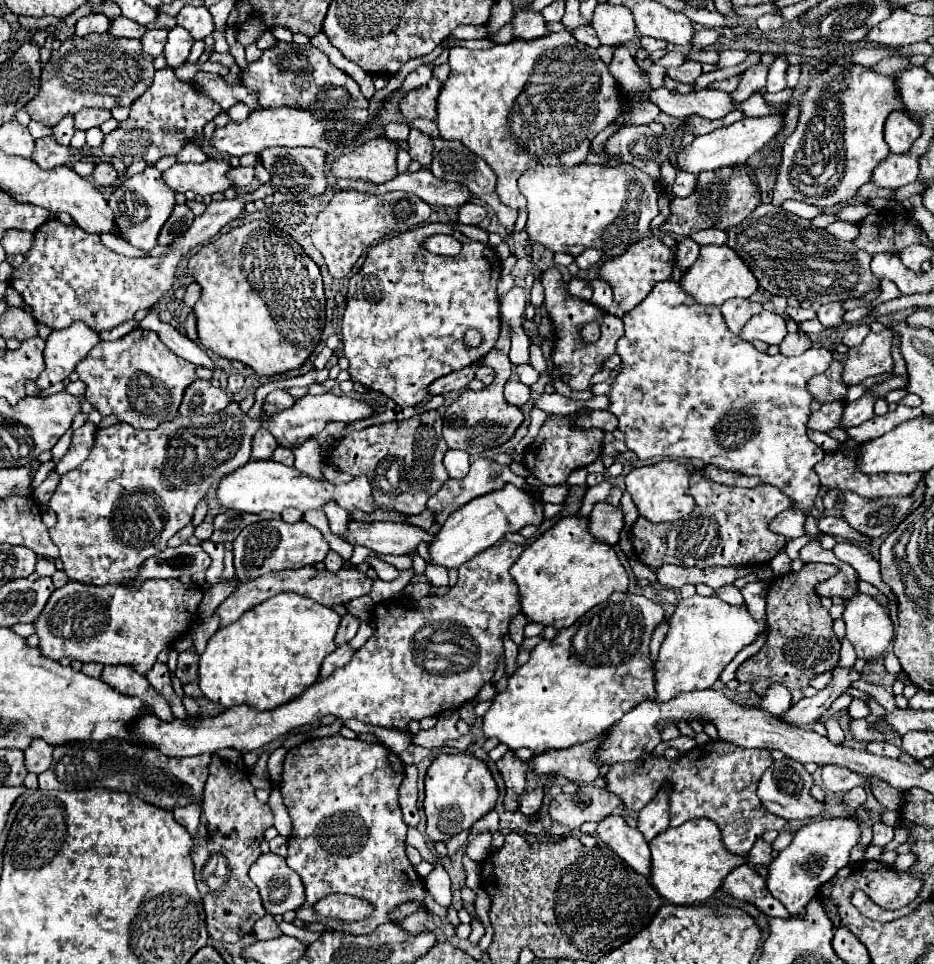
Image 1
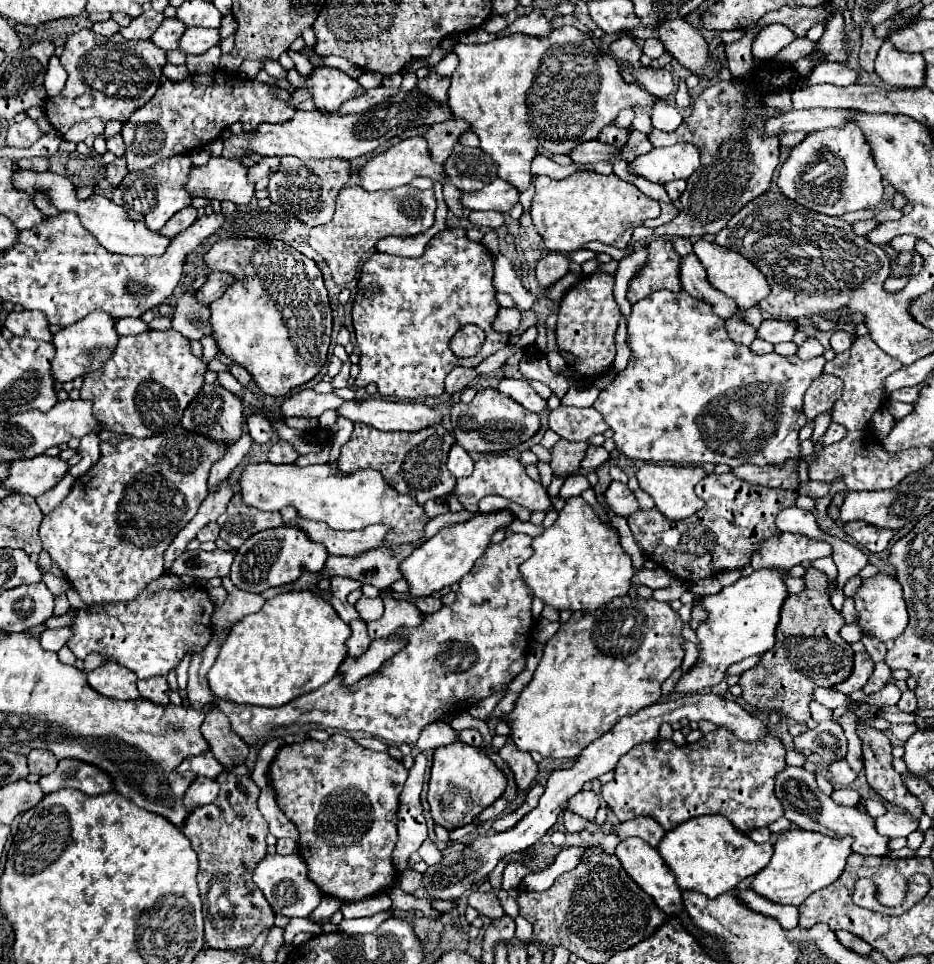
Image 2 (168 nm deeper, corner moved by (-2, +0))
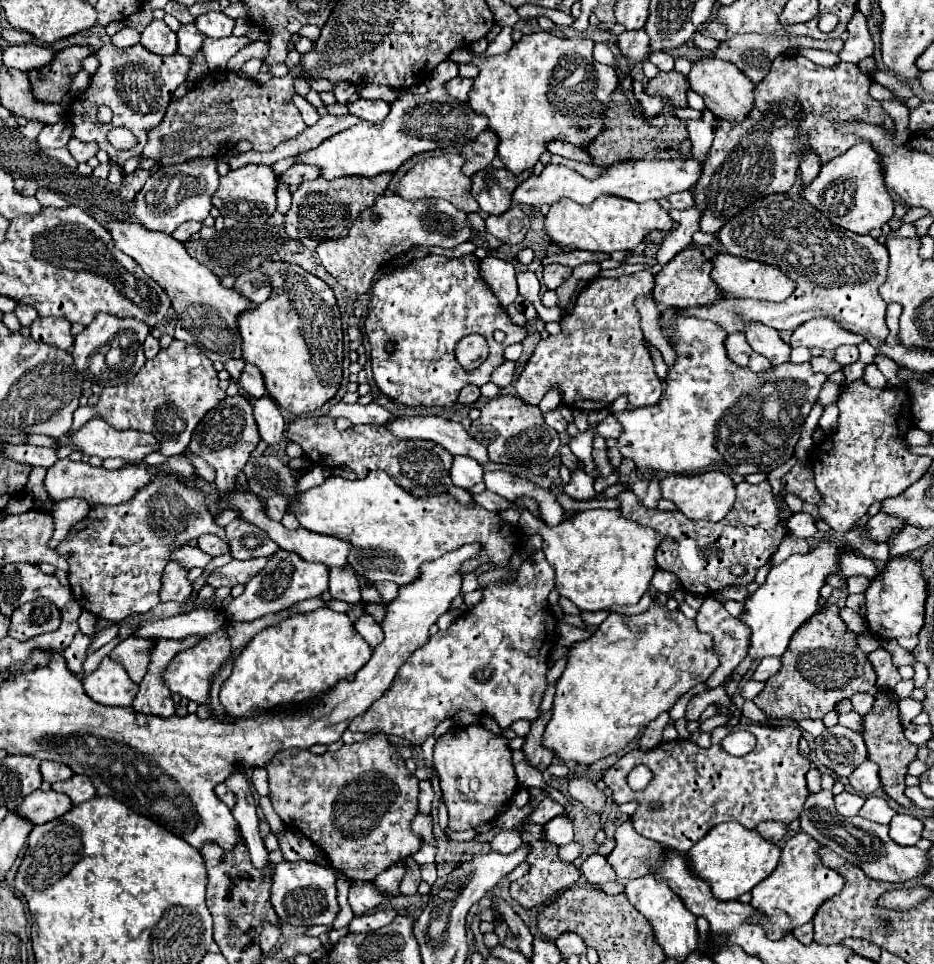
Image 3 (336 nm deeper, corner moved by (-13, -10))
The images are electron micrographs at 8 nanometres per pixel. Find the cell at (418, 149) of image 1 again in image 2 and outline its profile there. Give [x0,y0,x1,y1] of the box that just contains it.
[423,120,469,164]

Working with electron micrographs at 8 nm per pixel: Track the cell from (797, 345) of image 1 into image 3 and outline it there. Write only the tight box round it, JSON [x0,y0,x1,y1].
[810,356,842,376]

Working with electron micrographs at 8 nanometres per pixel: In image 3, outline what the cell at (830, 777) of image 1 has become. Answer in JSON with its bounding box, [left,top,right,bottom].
[848,760,880,794]

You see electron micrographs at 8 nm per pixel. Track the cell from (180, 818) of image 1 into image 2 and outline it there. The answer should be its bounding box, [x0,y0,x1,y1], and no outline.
[185,778,219,810]

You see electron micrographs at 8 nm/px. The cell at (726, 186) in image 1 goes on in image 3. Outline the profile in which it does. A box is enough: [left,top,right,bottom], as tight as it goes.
[694,56,894,234]

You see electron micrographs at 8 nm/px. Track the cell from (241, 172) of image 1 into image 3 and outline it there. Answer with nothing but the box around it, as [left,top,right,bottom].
[278,164,320,184]

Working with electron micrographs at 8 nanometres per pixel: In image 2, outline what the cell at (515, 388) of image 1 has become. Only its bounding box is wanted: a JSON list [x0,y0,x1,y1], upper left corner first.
[497,378,547,414]

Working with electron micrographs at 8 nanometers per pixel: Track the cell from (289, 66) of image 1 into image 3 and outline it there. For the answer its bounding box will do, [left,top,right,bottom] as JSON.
[348,98,390,122]

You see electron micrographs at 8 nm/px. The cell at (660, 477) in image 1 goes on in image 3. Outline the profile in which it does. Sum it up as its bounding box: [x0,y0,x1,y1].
[660,470,736,522]

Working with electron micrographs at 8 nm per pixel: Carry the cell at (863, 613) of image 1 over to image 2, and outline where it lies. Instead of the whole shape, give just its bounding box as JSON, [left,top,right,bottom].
[855,572,909,642]

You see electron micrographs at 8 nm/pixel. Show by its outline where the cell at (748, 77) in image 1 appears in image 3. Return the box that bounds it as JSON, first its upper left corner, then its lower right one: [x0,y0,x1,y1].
[838,12,874,64]

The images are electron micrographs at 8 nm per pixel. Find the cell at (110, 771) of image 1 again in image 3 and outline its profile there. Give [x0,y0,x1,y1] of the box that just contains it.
[52,774,96,804]

